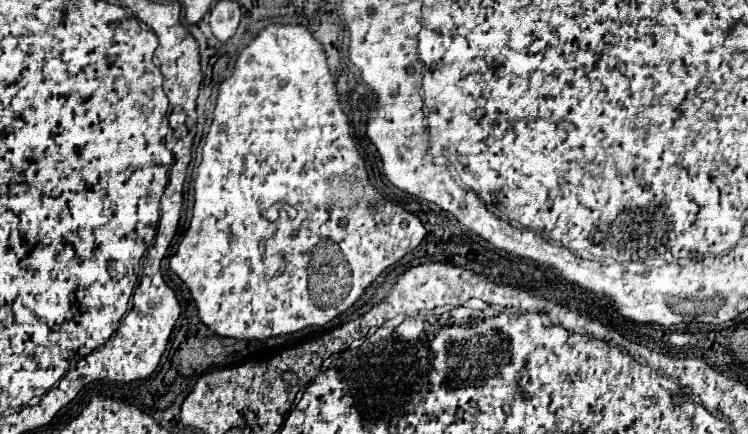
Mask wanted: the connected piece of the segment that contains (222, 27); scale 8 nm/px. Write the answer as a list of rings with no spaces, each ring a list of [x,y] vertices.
[[[220,1],[210,11],[210,27],[220,43],[226,43],[238,29],[240,7],[236,1]]]

